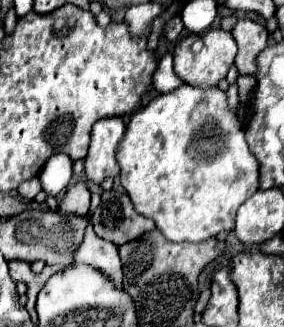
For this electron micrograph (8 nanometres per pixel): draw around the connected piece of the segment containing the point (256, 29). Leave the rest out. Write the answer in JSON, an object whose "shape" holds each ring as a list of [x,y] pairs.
{"shape":[[[238,19],[232,29],[232,35],[238,43],[236,69],[240,75],[256,75],[256,55],[268,45],[268,31],[264,25],[252,19]]]}

